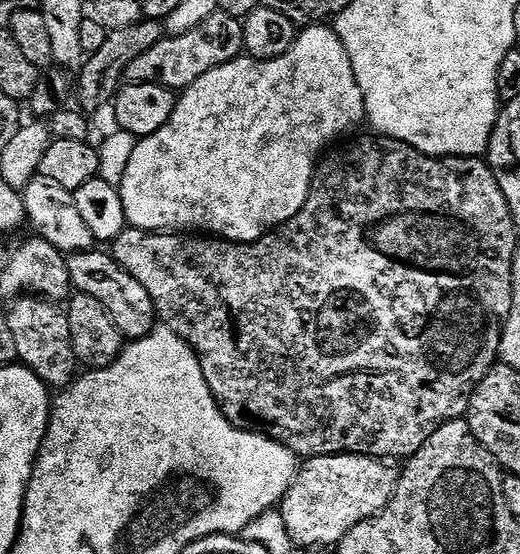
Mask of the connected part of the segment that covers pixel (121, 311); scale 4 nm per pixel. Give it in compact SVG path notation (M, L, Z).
M94 247L82 253L68 254L66 265L72 288L76 292L99 299L99 303L103 303L103 311L111 315L111 323L119 327L122 338L136 339L145 336L158 320L147 287L143 287L143 283L139 283L135 275L131 275L123 266L118 265L112 252L100 253L99 249Z

